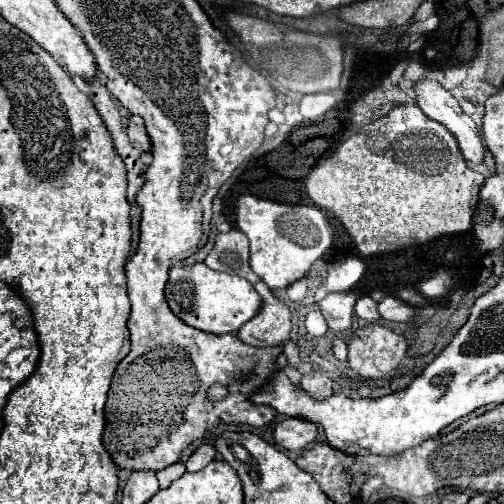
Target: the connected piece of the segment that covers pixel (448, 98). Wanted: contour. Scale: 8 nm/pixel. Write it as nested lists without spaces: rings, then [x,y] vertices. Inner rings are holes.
[[[432,80],[416,82],[414,94],[420,110],[426,116],[446,124],[446,128],[456,136],[464,158],[472,164],[484,164],[486,144],[480,138],[472,118],[468,118],[458,106],[458,100],[444,86]]]

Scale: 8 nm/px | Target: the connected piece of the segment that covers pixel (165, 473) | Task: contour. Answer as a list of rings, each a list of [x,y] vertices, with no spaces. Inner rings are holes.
[[[176,462],[164,470],[158,470],[158,482],[162,488],[168,488],[176,478],[180,478],[186,472],[186,466],[182,462]]]

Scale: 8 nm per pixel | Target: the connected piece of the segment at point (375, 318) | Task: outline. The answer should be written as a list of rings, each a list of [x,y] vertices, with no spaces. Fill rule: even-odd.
[[[362,296],[356,302],[356,316],[366,322],[382,322],[382,316],[378,312],[378,304],[370,296]]]

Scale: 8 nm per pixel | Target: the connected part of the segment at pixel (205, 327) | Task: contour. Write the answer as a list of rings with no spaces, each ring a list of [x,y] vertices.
[[[176,264],[170,270],[166,284],[166,302],[174,316],[178,316],[184,324],[208,334],[236,334],[242,324],[260,312],[262,306],[262,298],[246,278],[232,276],[228,272],[216,272],[206,264]]]

